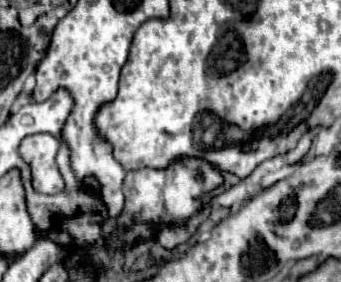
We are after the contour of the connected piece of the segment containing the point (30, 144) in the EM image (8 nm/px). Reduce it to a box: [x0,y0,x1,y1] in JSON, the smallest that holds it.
[19,134,64,194]

